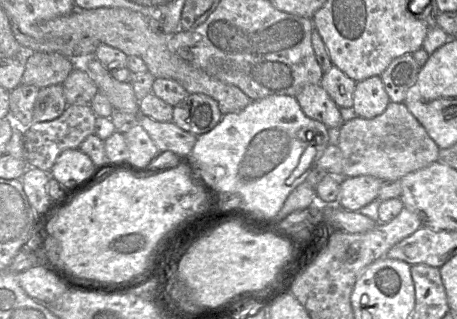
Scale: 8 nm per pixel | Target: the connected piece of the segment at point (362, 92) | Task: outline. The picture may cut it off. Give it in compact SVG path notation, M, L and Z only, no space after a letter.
M372 76L356 83L353 109L358 117L372 119L382 114L390 98L380 76Z

